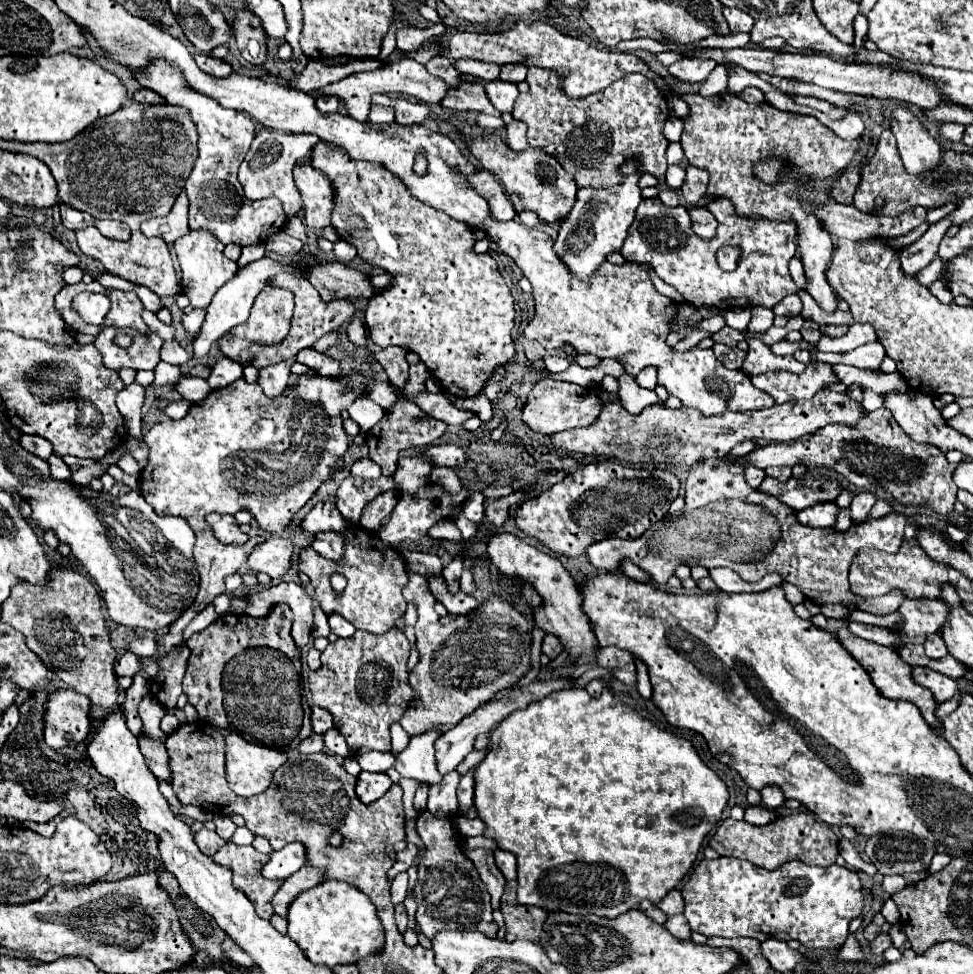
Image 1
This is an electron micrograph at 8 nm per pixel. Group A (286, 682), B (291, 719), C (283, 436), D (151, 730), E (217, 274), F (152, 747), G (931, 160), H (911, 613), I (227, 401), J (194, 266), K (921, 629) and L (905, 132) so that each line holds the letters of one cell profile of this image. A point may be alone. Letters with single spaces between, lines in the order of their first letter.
A B
C I
D
E J
F
G L
H K

